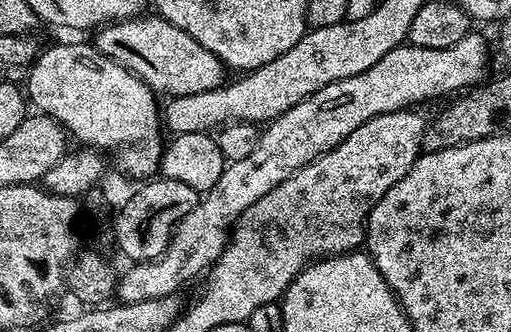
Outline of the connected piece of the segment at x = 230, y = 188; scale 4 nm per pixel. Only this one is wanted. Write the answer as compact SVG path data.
M472 29L460 41L456 41L454 47L448 49L420 49L409 45L401 45L392 48L390 52L380 61L376 61L366 72L356 76L350 76L344 80L336 80L332 84L324 85L316 92L312 92L306 99L300 100L296 105L292 105L287 111L274 118L268 126L259 134L256 149L248 153L248 157L240 157L240 161L226 163L220 173L220 181L212 185L212 189L205 192L199 198L198 203L184 216L174 228L174 234L170 236L170 243L165 251L157 259L149 259L146 263L134 263L125 272L119 274L116 284L117 298L121 302L140 303L149 299L159 299L165 295L175 294L193 275L201 276L211 265L218 262L226 244L229 243L232 228L242 218L242 214L260 197L276 185L280 185L288 177L308 165L313 159L319 159L324 153L328 153L333 147L338 147L350 134L360 125L364 125L370 119L375 119L377 115L392 113L393 111L404 111L413 108L414 103L422 103L425 99L434 99L437 95L450 95L465 92L473 83L481 84L486 75L486 39Z

